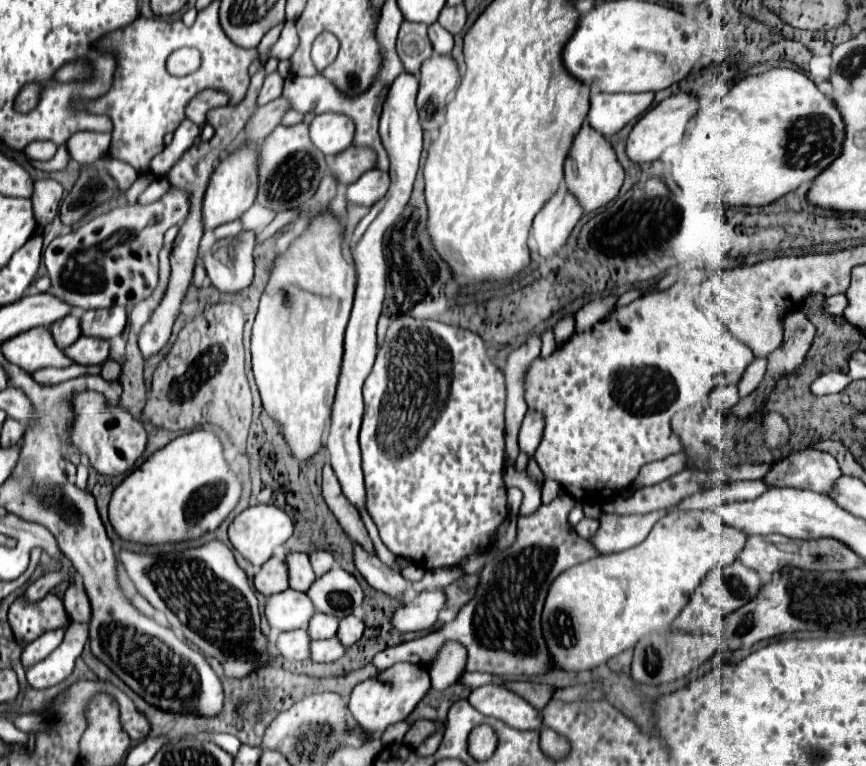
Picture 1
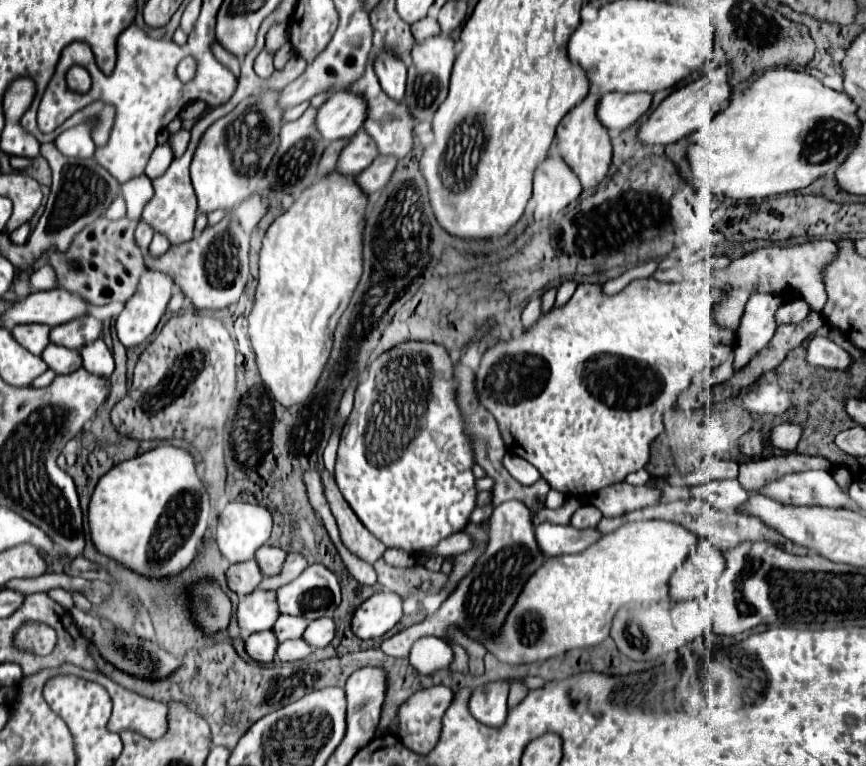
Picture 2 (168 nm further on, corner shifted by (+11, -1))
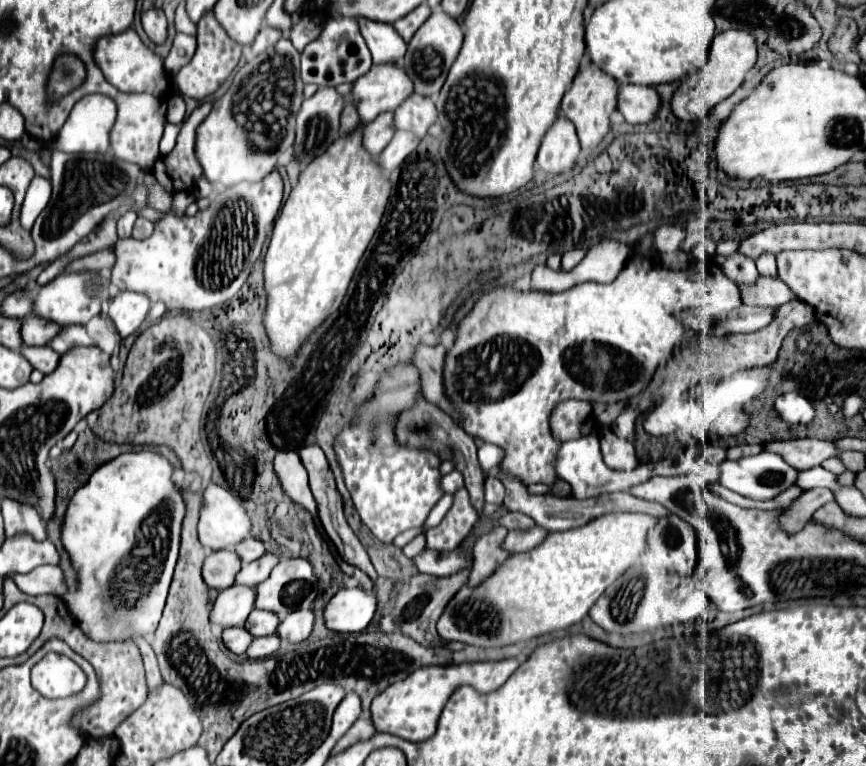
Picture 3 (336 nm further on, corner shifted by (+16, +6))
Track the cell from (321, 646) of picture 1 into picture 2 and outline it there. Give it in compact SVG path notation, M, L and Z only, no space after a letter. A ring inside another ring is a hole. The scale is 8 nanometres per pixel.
M303 638L299 640L285 640L277 646L277 658L281 662L295 662L295 660L303 660L305 656L311 654L309 644L305 644Z

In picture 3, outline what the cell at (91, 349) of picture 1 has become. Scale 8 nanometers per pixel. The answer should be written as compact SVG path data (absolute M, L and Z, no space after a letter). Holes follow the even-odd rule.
M44 345L44 347L24 347L20 351L32 363L32 367L42 371L44 375L52 373L58 367L58 363L60 363L60 353L56 353L48 345Z

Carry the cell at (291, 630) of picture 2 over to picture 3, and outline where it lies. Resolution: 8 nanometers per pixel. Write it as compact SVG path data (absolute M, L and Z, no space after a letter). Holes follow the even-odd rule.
M254 609L244 627L254 637L264 637L264 635L274 635L276 629L278 629L278 625L280 625L280 619L276 617L276 613L268 613L268 611Z

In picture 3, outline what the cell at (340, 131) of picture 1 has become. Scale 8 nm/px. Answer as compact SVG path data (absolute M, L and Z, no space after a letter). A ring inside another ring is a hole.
M372 65L372 69L366 75L362 75L358 81L352 83L352 91L346 97L346 101L356 107L360 121L368 123L374 117L378 117L380 113L396 109L396 105L408 93L412 93L412 81L408 81L408 75L404 73L404 69L400 65Z

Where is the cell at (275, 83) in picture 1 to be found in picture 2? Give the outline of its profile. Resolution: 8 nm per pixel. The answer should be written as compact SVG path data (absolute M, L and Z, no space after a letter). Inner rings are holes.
M263 48L257 58L255 58L255 72L261 78L269 78L273 74L273 52L269 52L267 48Z

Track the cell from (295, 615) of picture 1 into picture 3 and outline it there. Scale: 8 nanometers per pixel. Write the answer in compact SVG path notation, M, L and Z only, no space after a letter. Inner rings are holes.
M232 585L214 599L210 609L210 621L216 627L240 627L254 611L256 587Z

